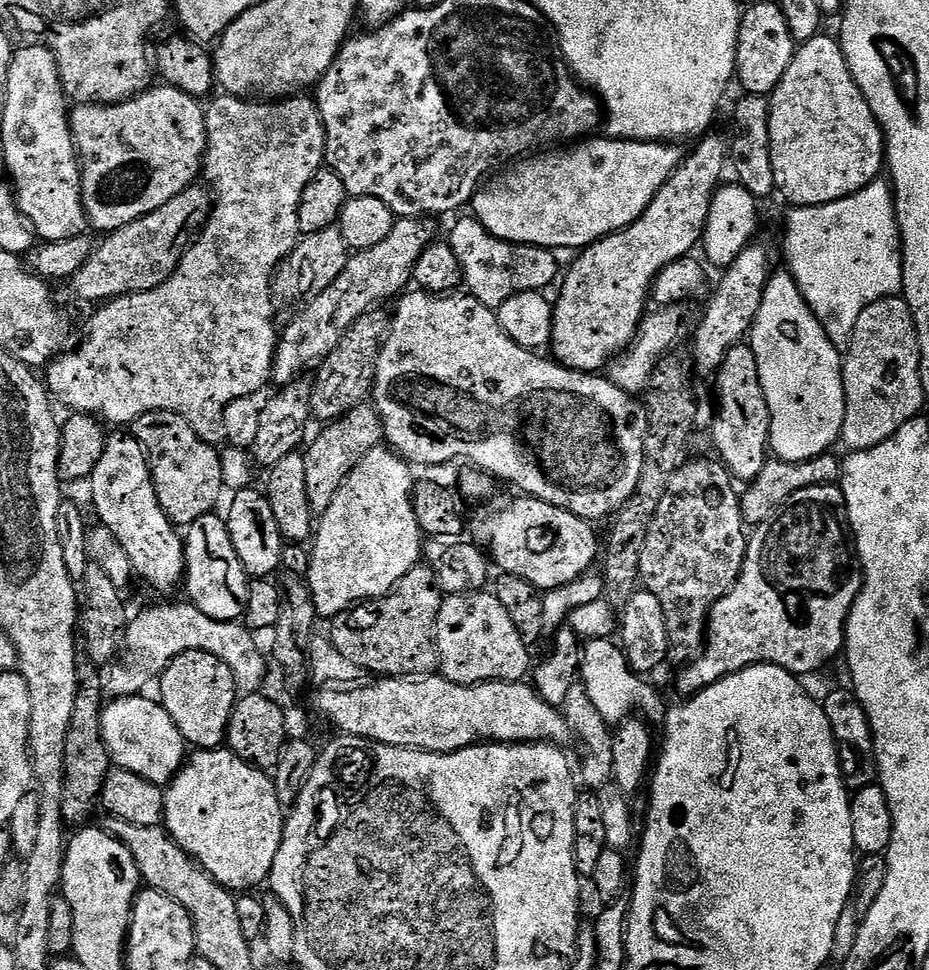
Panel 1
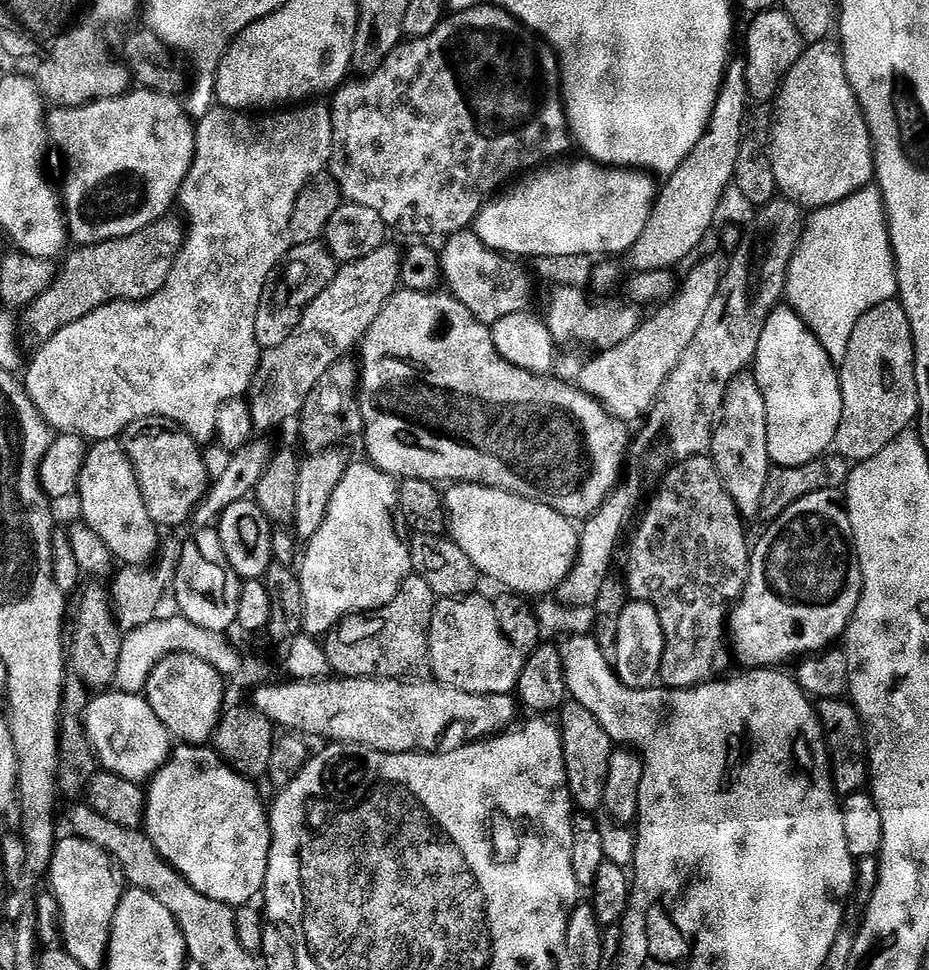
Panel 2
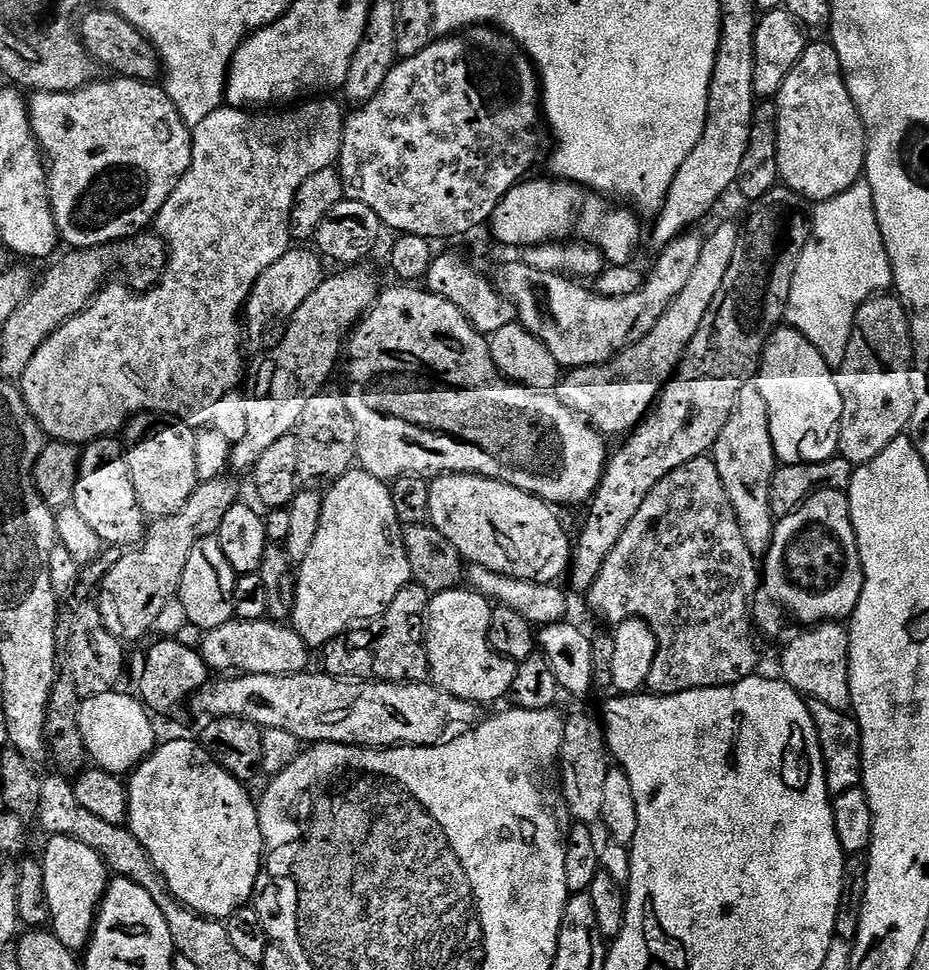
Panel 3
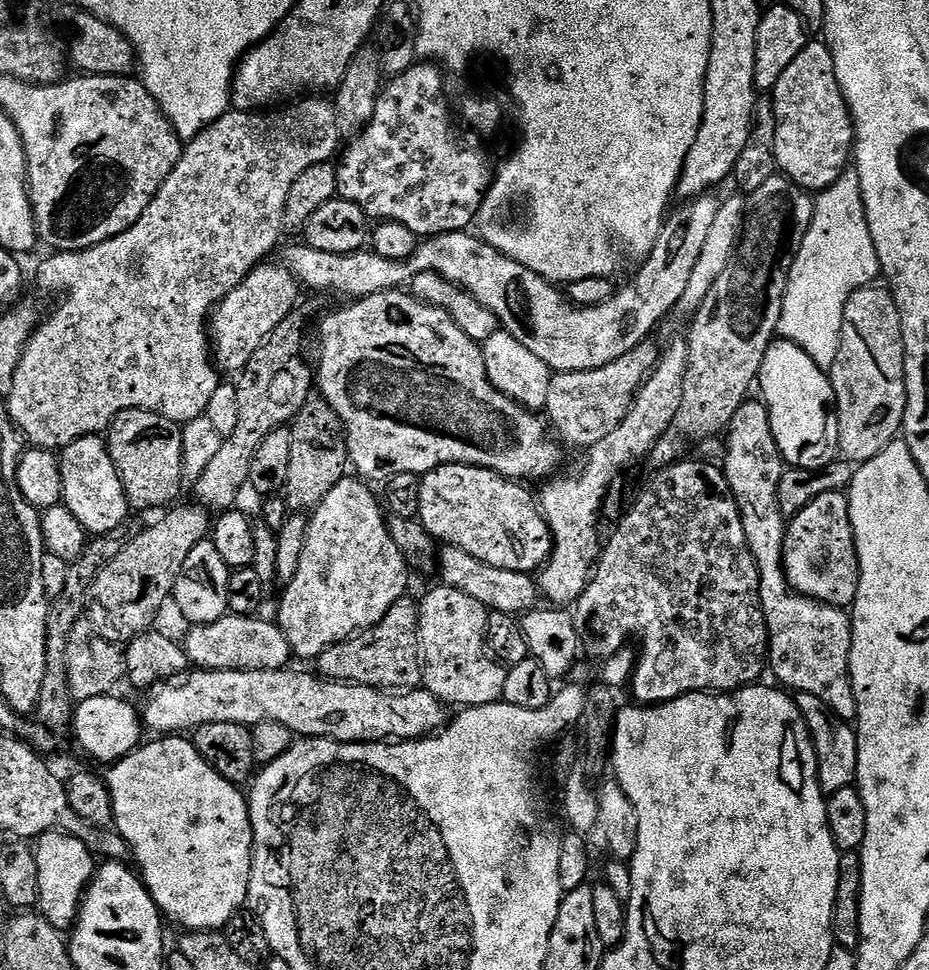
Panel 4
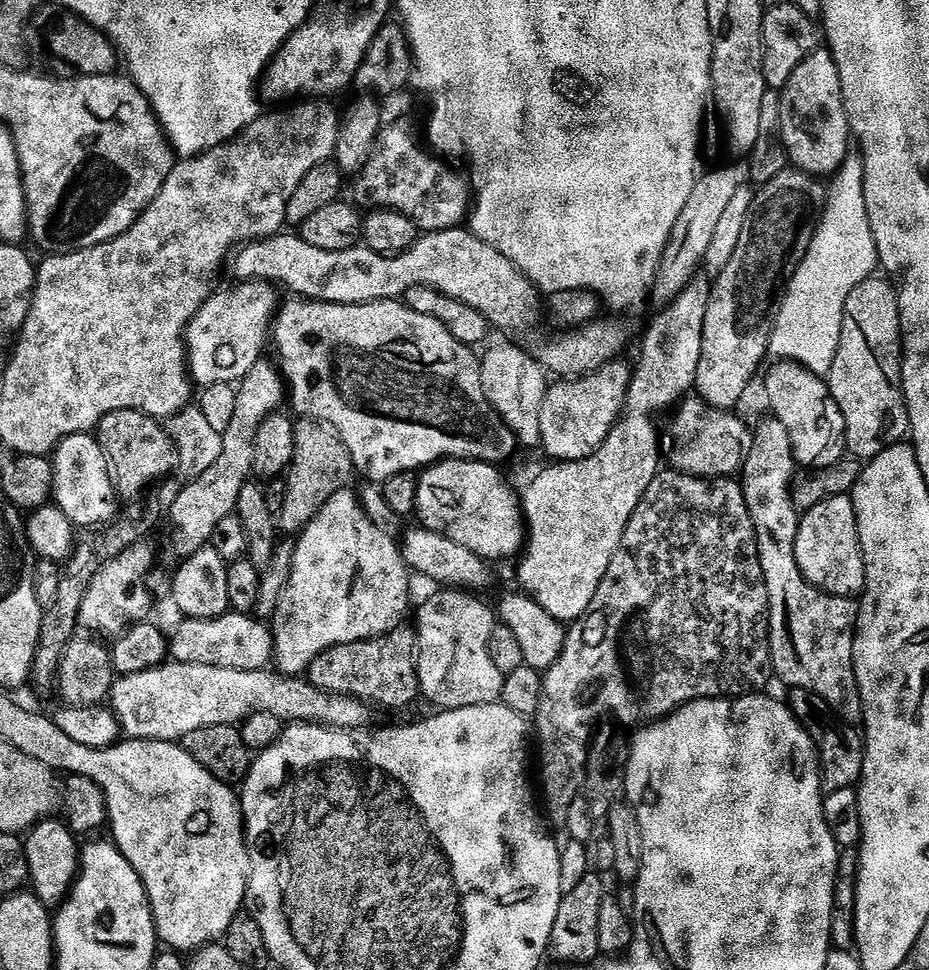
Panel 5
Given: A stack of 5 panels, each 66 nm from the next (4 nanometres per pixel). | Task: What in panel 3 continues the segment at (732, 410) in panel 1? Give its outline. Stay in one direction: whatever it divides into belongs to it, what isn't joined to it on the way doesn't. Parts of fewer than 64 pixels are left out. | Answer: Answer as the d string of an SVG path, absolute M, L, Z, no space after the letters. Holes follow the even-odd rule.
M749 386L738 394L734 410L726 426L722 426L722 434L718 434L718 442L710 458L718 466L718 478L722 478L722 486L726 486L738 526L742 526L746 546L753 556L763 557L776 529L776 520L770 510L770 482L776 473L778 461L774 442L770 438L766 398L762 398L759 387Z

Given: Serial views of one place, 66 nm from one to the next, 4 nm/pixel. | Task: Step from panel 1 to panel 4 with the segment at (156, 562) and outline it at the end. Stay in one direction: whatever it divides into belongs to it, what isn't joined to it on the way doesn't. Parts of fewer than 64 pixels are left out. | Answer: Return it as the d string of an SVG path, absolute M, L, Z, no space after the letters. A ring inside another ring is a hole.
M100 434L78 438L62 449L58 459L63 480L63 507L68 508L74 518L78 518L85 533L96 538L116 534L130 513L130 505L128 495L124 493L122 478L108 452L107 439Z

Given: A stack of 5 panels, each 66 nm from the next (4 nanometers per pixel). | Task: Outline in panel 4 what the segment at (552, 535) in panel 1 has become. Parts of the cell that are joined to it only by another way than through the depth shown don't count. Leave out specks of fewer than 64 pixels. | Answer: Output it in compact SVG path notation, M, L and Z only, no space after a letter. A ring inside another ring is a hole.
M444 464L425 473L422 482L418 519L436 541L444 540L443 543L460 548L464 553L502 570L532 574L548 563L552 556L552 531L535 495L531 495L523 483L508 480L489 468L470 464Z

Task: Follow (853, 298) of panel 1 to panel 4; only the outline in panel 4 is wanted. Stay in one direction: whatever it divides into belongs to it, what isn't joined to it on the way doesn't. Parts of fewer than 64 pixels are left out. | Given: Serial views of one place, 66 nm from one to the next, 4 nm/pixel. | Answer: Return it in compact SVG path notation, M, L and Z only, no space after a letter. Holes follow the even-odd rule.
M846 170L815 197L812 225L789 274L779 335L806 350L820 368L830 370L838 358L848 299L860 288L869 287L875 281L872 279L880 275L880 259L870 234L860 176L854 170Z

